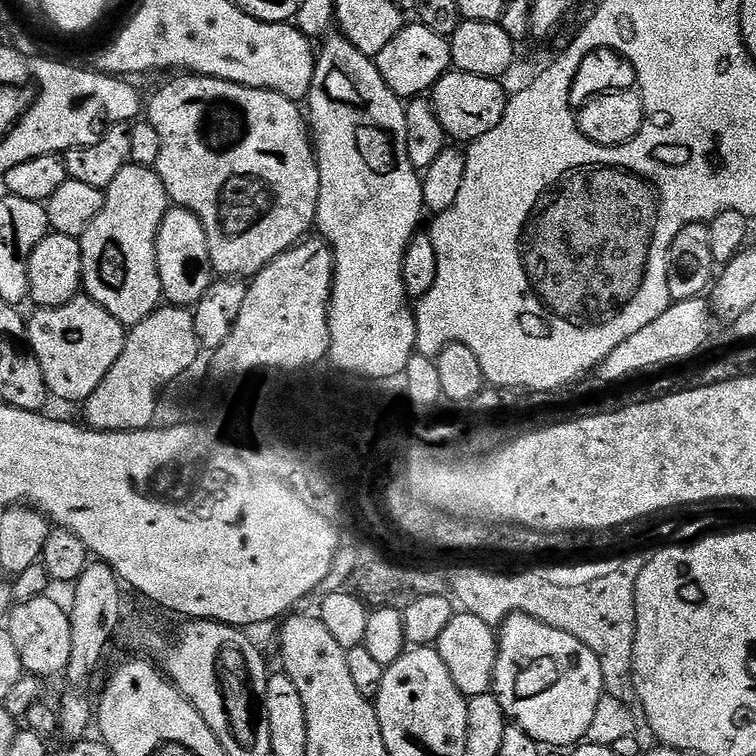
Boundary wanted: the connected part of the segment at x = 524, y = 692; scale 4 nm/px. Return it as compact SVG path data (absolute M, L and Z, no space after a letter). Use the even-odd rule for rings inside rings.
M520 612L507 616L503 624L499 625L492 692L498 698L507 719L526 730L526 734L530 734L530 738L534 738L537 744L568 750L581 743L604 695L603 689L597 655L572 635L554 626L546 626Z

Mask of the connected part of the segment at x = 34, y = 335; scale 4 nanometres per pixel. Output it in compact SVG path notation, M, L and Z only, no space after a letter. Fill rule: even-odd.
M86 294L60 307L39 308L27 319L28 346L42 367L47 391L79 405L88 400L110 372L125 346L127 329Z

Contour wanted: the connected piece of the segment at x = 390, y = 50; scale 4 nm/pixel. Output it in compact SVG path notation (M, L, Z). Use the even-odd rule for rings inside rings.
M408 22L374 59L378 74L382 74L386 86L390 86L396 96L420 98L431 93L433 86L452 68L452 46L449 37L434 34L430 26Z

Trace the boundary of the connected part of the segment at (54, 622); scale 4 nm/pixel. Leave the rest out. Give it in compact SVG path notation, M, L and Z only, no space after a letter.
M46 595L16 604L6 621L10 638L14 638L18 649L18 658L22 658L24 671L32 678L56 676L59 672L61 675L70 662L70 618L65 605L63 608L52 599L51 595Z

